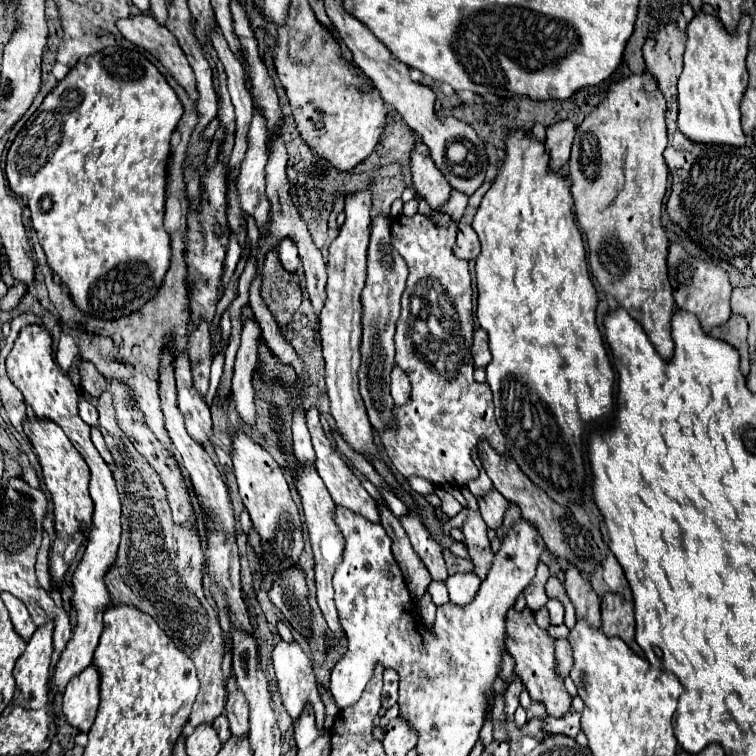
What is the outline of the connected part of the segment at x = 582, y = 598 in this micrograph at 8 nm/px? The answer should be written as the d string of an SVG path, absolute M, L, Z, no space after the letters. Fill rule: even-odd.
M568 566L564 588L576 608L576 618L588 622L592 628L600 628L600 598L592 590L590 580L584 578L576 566Z

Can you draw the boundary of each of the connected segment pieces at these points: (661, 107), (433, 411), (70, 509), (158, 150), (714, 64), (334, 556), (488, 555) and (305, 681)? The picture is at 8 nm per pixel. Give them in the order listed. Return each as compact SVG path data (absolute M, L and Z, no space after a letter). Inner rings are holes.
M646 72L646 74L634 74L618 84L614 84L608 92L608 96L604 98L604 102L600 106L596 106L586 118L584 122L578 126L576 130L576 138L574 138L574 144L572 144L572 156L570 156L570 162L568 162L568 168L570 168L570 180L572 180L572 198L574 198L574 212L576 212L576 218L580 222L580 228L582 232L586 234L588 238L588 250L590 250L590 268L592 268L592 274L596 278L596 282L600 284L600 288L610 294L620 306L626 308L626 312L636 318L644 332L648 334L650 342L654 344L656 352L668 362L674 354L674 340L672 340L672 314L676 312L676 306L674 306L674 296L672 296L672 286L670 286L670 280L668 280L668 236L662 228L662 222L660 222L660 210L662 210L662 200L664 200L664 194L666 194L666 186L668 186L668 166L664 162L664 148L668 144L668 138L666 138L666 122L664 122L664 112L666 112L666 100L664 96L660 94L658 86L656 86L656 78Z
M422 214L414 216L398 216L392 222L392 244L398 254L408 264L408 282L402 294L402 314L396 326L396 364L408 374L412 384L410 400L394 408L396 428L388 428L382 432L382 444L394 464L394 468L410 478L420 476L434 486L456 486L462 488L470 480L478 478L478 466L472 460L472 452L478 452L478 444L486 440L500 456L508 456L504 434L500 432L494 420L494 404L492 390L488 384L480 384L474 380L474 364L472 364L472 332L474 332L474 316L472 316L472 278L468 260L460 260L452 252L452 242L456 242L456 224L452 222L448 228L438 228L434 222Z
M26 418L24 420L24 434L32 442L32 446L38 452L38 460L42 466L44 484L50 492L52 504L54 504L54 526L56 526L56 538L52 542L50 550L50 576L54 584L60 584L70 562L74 560L80 544L88 538L88 528L92 526L92 498L88 494L88 466L84 458L76 452L68 436L62 432L62 428L44 418Z
M104 48L104 52L98 52L94 56L88 56L80 60L68 76L58 82L58 86L44 98L36 114L28 118L24 128L16 134L8 156L6 156L6 176L10 182L10 188L14 194L28 198L28 208L32 212L32 226L38 234L40 246L46 252L48 266L52 272L60 276L60 282L68 286L70 296L80 312L86 316L102 318L102 320L118 320L122 316L128 316L142 308L156 292L160 290L160 284L170 268L170 238L164 230L164 192L166 192L166 164L170 158L170 136L176 130L180 118L182 118L182 104L176 96L176 92L170 88L166 78L160 74L160 70L138 50L126 50L126 48Z
M696 14L686 28L686 52L684 52L684 72L678 80L678 128L688 140L700 144L726 144L726 146L744 146L746 136L740 128L740 100L744 88L748 86L748 70L746 70L746 52L748 52L748 28L750 18L744 16L738 24L738 36L732 36L724 30L724 26L710 14Z
M298 462L292 464L294 472L296 472L296 488L298 494L302 498L302 508L304 508L304 516L306 516L306 526L308 526L308 534L310 534L310 542L312 542L312 550L314 550L314 560L316 560L316 588L318 588L318 606L334 634L336 640L340 640L344 636L344 630L340 628L340 618L336 612L336 604L334 604L334 588L332 588L332 576L336 572L336 566L342 560L342 552L344 552L344 538L342 532L338 530L338 526L332 520L332 512L334 512L334 502L322 482L322 478L318 476L318 472L314 468L302 466Z
M462 488L464 498L468 500L468 520L462 526L464 538L466 538L466 546L470 552L470 558L474 562L474 570L478 574L478 578L486 578L488 568L494 560L494 552L490 548L490 540L487 536L488 526L485 524L480 512L478 512L478 502L476 498L470 494L468 488Z
M280 642L274 646L274 652L272 652L272 662L274 662L274 670L276 670L276 680L278 680L278 690L282 694L282 704L286 706L286 712L290 714L292 720L298 720L300 714L304 712L306 706L312 706L314 712L316 712L316 728L320 732L328 732L324 728L324 720L326 720L326 708L324 708L324 702L322 702L322 696L318 692L318 684L316 684L316 678L314 678L314 670L312 670L312 660L302 652L302 648L292 642L292 644L286 644L286 642Z

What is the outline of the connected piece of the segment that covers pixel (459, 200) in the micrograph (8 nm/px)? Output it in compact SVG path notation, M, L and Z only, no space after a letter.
M452 190L452 196L450 196L448 204L442 208L442 212L448 212L453 220L459 222L464 210L466 210L466 202L468 202L468 196Z

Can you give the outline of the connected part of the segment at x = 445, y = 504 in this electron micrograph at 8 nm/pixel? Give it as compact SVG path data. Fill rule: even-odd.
M436 488L436 494L438 494L438 496L440 496L440 500L442 500L442 510L444 510L444 514L446 514L446 516L454 518L454 516L462 510L460 502L458 502L452 494L448 494L444 488Z

